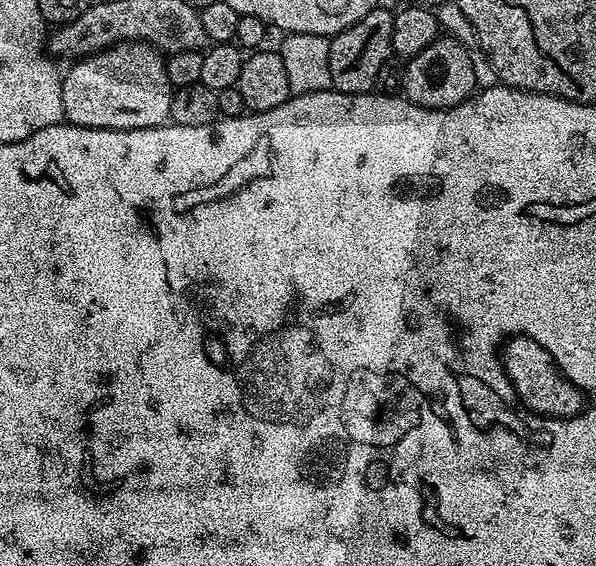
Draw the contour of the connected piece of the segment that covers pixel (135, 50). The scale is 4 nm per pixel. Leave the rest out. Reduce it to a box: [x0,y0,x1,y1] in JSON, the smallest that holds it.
[61,41,171,129]

